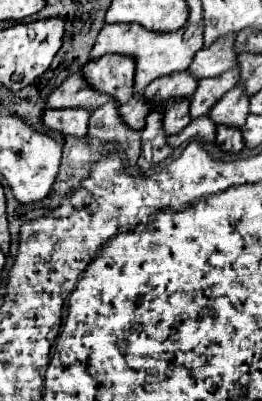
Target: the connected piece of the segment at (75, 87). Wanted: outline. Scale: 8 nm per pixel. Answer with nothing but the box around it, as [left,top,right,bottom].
[46,74,112,112]

